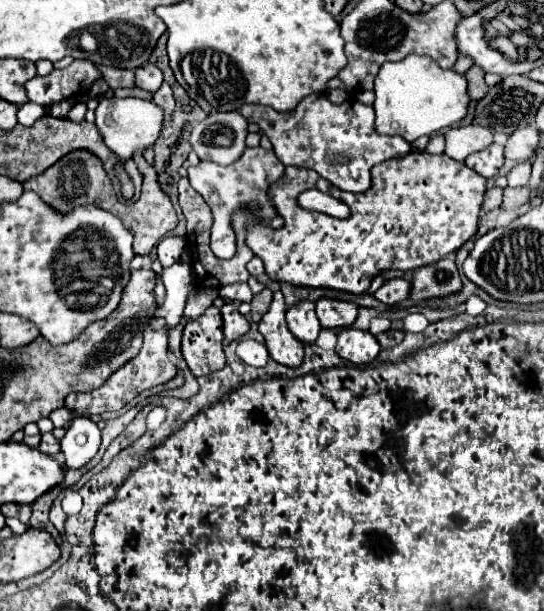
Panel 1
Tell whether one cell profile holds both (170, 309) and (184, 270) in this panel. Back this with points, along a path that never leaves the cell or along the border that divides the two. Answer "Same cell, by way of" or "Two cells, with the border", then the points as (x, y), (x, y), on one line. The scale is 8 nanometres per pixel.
Same cell, by way of (175, 289)

